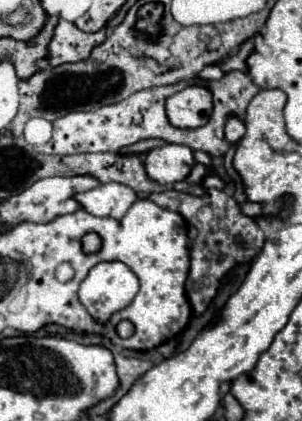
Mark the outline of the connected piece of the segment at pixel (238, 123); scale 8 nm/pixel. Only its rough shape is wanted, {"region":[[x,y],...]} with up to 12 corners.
{"region":[[230,117],[226,139],[238,143],[246,133],[244,121]]}

